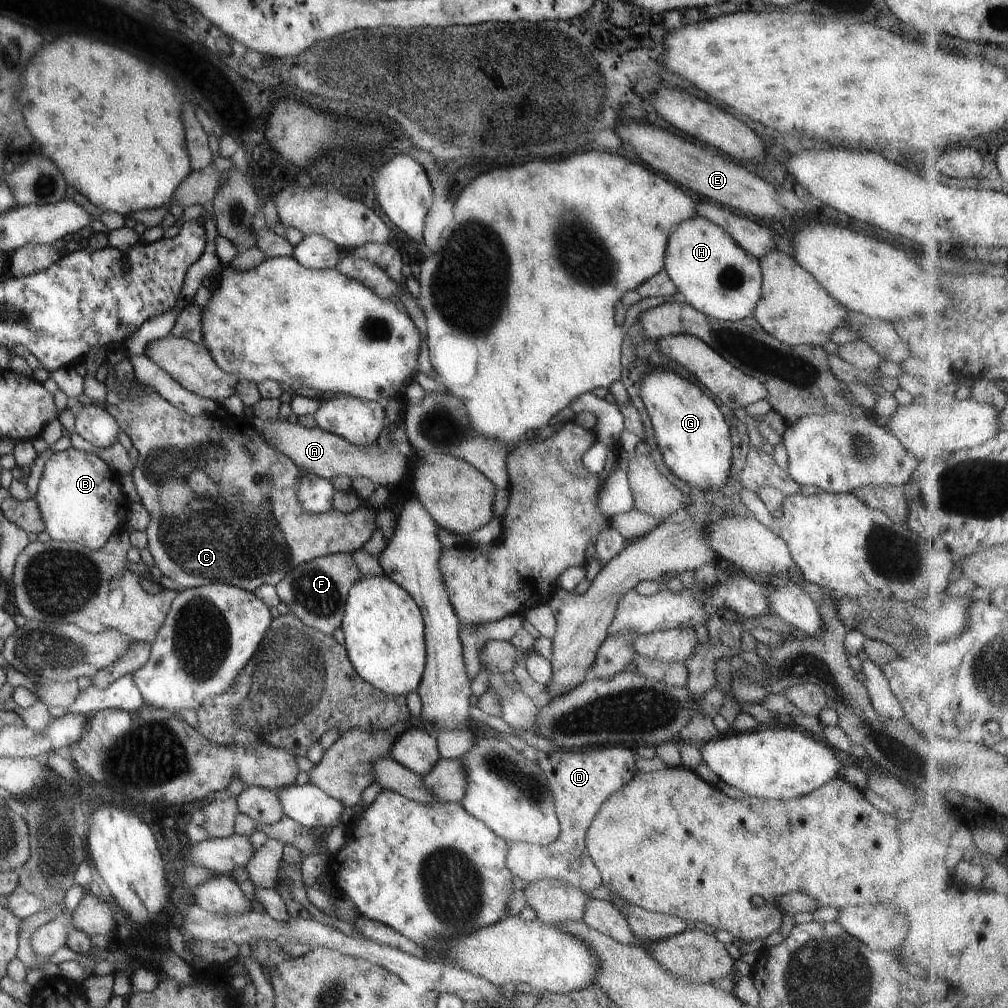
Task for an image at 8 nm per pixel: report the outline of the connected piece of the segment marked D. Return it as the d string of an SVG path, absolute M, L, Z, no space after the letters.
M511 736L503 739L509 742L511 748L521 752L527 762L535 762L539 766L553 794L553 806L560 824L560 835L555 842L547 846L536 847L534 844L527 843L509 845L505 854L507 870L527 883L557 880L561 884L569 884L583 892L597 888L602 884L601 875L587 854L584 834L605 798L627 784L635 776L635 772L639 771L635 766L636 756L629 748L619 744L609 744L593 750L560 750L545 754L521 739L517 740Z

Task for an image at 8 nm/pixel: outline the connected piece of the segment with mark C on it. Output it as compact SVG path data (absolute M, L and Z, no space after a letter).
M123 378L119 382L125 390L135 390L135 398L125 396L120 398L118 404L110 405L105 400L103 404L117 422L119 430L129 438L138 452L130 474L140 503L150 516L145 528L148 540L146 548L160 573L177 582L180 589L215 582L253 593L262 584L275 587L289 570L305 561L340 552L352 553L369 546L376 528L377 510L369 504L361 503L355 510L345 514L333 508L321 514L303 512L293 490L300 468L277 448L267 444L246 416L227 413L219 416L213 412L189 416L154 392L135 388Z

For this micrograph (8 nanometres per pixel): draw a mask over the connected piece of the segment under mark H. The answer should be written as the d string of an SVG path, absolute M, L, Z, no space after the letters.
M699 215L689 218L681 222L681 224L677 224L675 232L671 232L671 236L669 236L669 240L667 240L667 248L665 248L665 270L669 275L669 280L671 280L671 282L675 285L677 292L681 292L681 294L685 297L685 302L693 306L695 310L699 310L699 312L717 320L737 321L751 316L753 309L755 308L755 304L757 304L757 300L759 300L759 296L761 294L762 276L757 257L745 252L745 250L743 250L720 226L713 224L713 222L709 222L709 220L700 217Z

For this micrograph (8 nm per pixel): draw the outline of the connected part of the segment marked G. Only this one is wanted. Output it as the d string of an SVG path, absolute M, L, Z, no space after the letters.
M651 370L639 380L639 398L648 414L665 466L689 486L717 490L727 486L731 468L729 428L709 396L671 370Z

